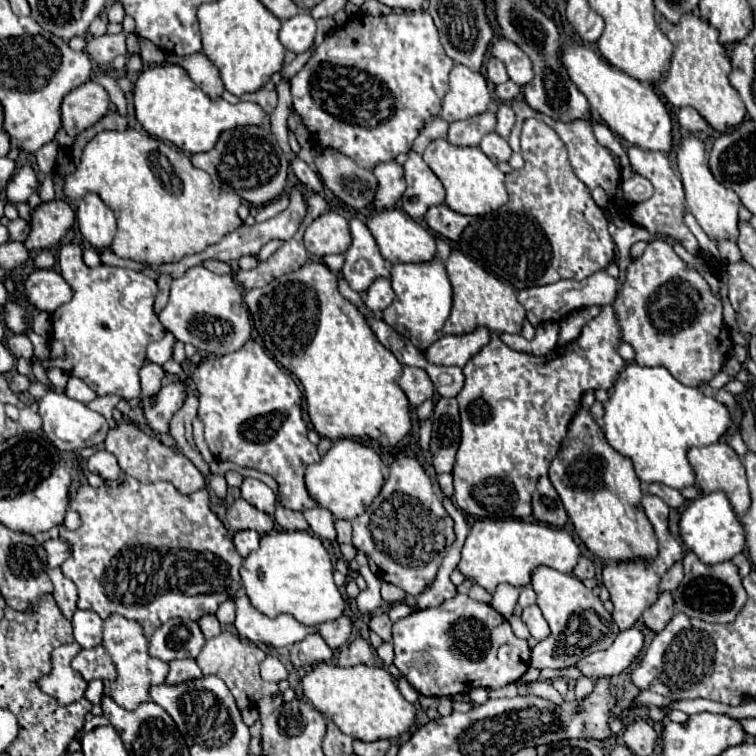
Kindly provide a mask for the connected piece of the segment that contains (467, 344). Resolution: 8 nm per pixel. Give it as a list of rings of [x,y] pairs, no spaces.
[[[485,326],[459,336],[443,336],[431,348],[427,348],[425,358],[437,366],[459,366],[463,368],[483,346],[487,346],[491,330]]]

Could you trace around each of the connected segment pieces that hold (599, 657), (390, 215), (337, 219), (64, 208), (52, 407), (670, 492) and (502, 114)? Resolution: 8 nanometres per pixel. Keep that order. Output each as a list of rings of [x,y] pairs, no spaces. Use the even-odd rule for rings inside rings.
[[[629,628],[625,632],[619,632],[615,642],[607,650],[589,654],[587,658],[579,660],[577,666],[581,668],[583,676],[589,676],[589,678],[607,676],[607,678],[611,678],[611,676],[625,672],[635,662],[643,644],[645,644],[645,638],[643,638],[641,630]]]
[[[387,208],[387,210],[371,214],[367,218],[367,228],[371,230],[373,238],[377,240],[381,256],[391,264],[397,264],[397,262],[429,262],[437,254],[435,238],[427,232],[427,228],[423,228],[419,222],[409,218],[409,214],[405,214],[397,208],[391,208],[391,210]]]
[[[337,212],[321,214],[307,230],[305,230],[305,248],[323,258],[327,254],[343,254],[351,246],[349,222]]]
[[[63,200],[45,202],[37,210],[33,210],[31,232],[25,240],[25,246],[31,252],[51,248],[65,238],[73,222],[75,222],[75,212],[67,202]]]
[[[47,392],[39,400],[39,416],[43,420],[43,432],[45,436],[59,448],[59,450],[81,450],[85,446],[101,446],[103,438],[107,436],[107,420],[99,414],[89,410],[83,402],[77,402],[69,398],[67,394],[57,394],[57,392]]]
[[[649,484],[649,490],[647,490],[647,492],[663,498],[671,508],[679,508],[679,506],[683,506],[683,504],[687,502],[687,500],[681,496],[679,490],[669,488],[669,486],[663,486],[663,484]]]
[[[499,104],[499,110],[497,110],[497,134],[501,134],[503,138],[509,138],[509,132],[515,124],[515,114],[511,110],[509,104]]]

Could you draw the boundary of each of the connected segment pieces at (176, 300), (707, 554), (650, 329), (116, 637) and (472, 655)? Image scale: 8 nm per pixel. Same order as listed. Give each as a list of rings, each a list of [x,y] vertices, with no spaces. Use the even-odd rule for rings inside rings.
[[[193,266],[185,276],[173,280],[169,302],[159,312],[159,320],[179,342],[193,344],[201,352],[215,356],[235,352],[251,338],[249,310],[241,300],[241,290],[237,288],[233,276],[219,276],[203,266]]]
[[[723,490],[711,492],[711,494],[701,494],[699,498],[691,500],[689,506],[685,508],[685,512],[681,514],[681,540],[685,542],[685,546],[695,552],[701,562],[705,564],[717,564],[717,562],[725,562],[731,560],[735,554],[743,552],[745,548],[745,530],[743,524],[739,522],[737,514],[733,512],[729,498],[725,496]]]
[[[665,240],[649,242],[643,256],[627,266],[623,292],[615,300],[613,310],[621,328],[621,342],[631,344],[635,350],[635,364],[663,366],[685,386],[697,388],[707,384],[715,374],[721,372],[723,362],[733,348],[731,336],[723,322],[721,300],[711,292],[711,286],[705,282],[705,278],[697,270],[691,270]]]
[[[111,614],[111,618],[107,618],[103,622],[103,646],[107,648],[109,656],[115,662],[115,668],[117,668],[117,678],[113,682],[109,682],[109,680],[103,682],[105,684],[103,694],[111,696],[125,710],[135,710],[141,702],[147,702],[151,684],[165,682],[167,672],[169,672],[169,664],[159,658],[149,656],[149,640],[143,634],[143,628],[139,626],[139,622],[127,620],[119,614]]]
[[[457,594],[455,598],[443,602],[437,608],[415,610],[411,616],[397,620],[393,624],[393,648],[395,648],[393,664],[407,676],[409,684],[419,694],[433,698],[471,692],[477,686],[501,688],[511,682],[517,682],[523,676],[521,672],[529,668],[527,640],[517,638],[509,622],[499,612],[495,612],[493,606],[477,602],[467,594]]]

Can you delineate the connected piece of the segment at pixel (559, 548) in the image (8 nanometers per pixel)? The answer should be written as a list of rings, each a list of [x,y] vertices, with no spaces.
[[[483,518],[476,520],[471,526],[457,568],[463,572],[465,578],[473,580],[475,584],[481,584],[487,592],[493,594],[497,584],[501,582],[513,586],[527,586],[531,580],[531,572],[537,566],[549,566],[569,574],[573,572],[579,554],[581,550],[577,542],[563,528],[516,518]]]

